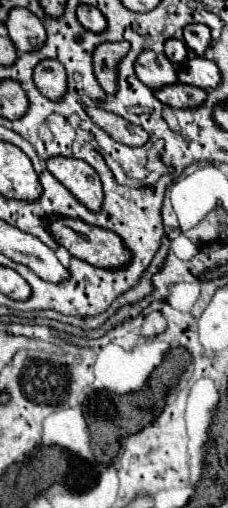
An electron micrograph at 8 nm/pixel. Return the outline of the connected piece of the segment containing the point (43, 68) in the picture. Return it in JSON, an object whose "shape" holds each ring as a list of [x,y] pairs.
{"shape":[[[43,59],[37,63],[33,69],[33,81],[37,89],[49,99],[59,99],[67,89],[65,67],[57,59]]]}

